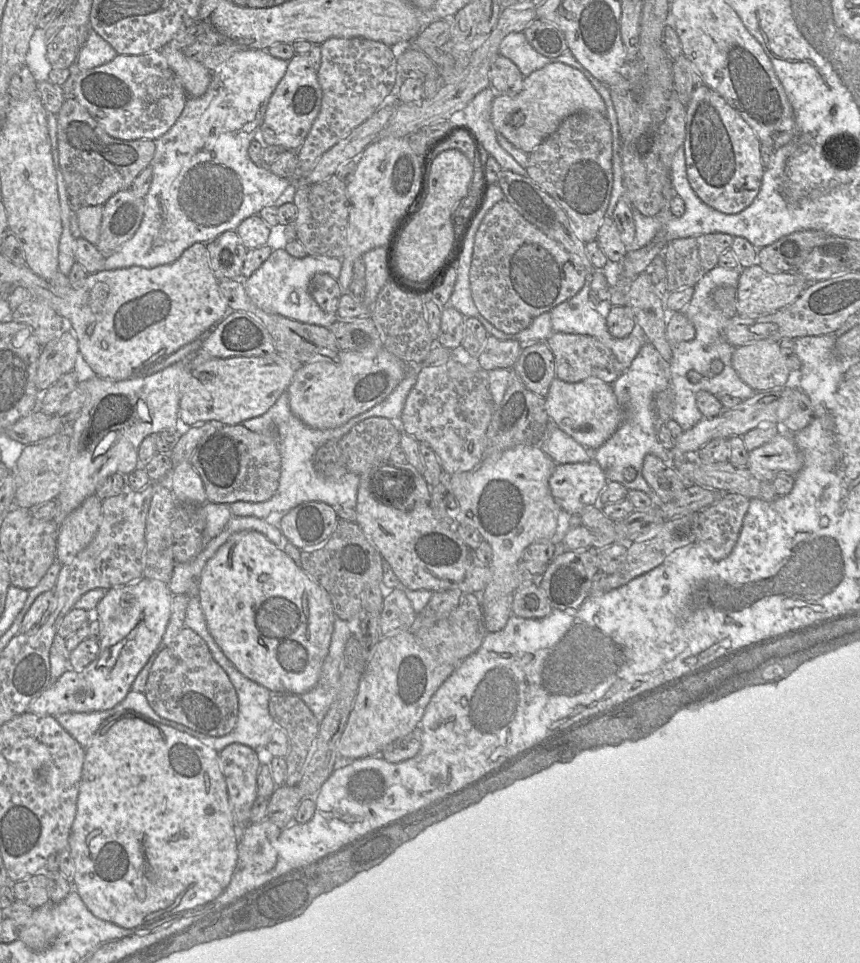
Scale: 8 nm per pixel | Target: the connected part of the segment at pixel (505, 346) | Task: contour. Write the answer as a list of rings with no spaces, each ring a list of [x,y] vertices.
[[[488,335],[478,356],[480,368],[484,371],[497,368],[512,369],[521,351],[521,344],[516,340],[500,340]]]

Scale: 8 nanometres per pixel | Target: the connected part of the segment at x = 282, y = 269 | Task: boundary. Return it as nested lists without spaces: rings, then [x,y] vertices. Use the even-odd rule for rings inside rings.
[[[277,249],[273,250],[269,258],[250,277],[242,280],[248,297],[265,312],[329,328],[338,320],[338,316],[326,313],[319,307],[309,293],[309,283],[317,273],[326,273],[338,279],[341,266],[342,261],[339,258],[307,255],[299,259],[291,256],[285,249]]]

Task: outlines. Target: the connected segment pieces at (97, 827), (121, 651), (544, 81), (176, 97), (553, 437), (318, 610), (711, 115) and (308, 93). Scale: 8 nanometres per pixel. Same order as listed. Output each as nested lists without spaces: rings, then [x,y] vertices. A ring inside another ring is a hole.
[[[120,711],[102,722],[90,745],[86,748],[78,809],[68,843],[68,850],[75,865],[75,874],[72,879],[73,889],[77,891],[95,917],[122,928],[132,929],[147,924],[161,923],[168,916],[206,908],[212,900],[223,893],[239,867],[239,840],[240,829],[233,816],[217,751],[186,733],[134,711]]]
[[[148,578],[107,590],[94,611],[94,617],[101,623],[99,655],[83,670],[69,669],[63,673],[31,702],[28,712],[57,716],[108,710],[121,703],[163,638],[172,612],[173,596],[167,584]],[[106,651],[110,651],[110,658],[104,661],[102,653]]]
[[[555,62],[524,77],[523,88],[518,94],[498,94],[492,102],[491,120],[497,134],[503,135],[516,148],[530,153],[554,133],[566,117],[580,111],[597,111],[606,116],[606,105],[581,71]]]
[[[160,51],[140,55],[118,54],[106,64],[80,71],[74,83],[73,96],[108,135],[121,140],[158,139],[175,124],[189,97],[181,79]]]
[[[551,420],[547,426],[547,436],[541,442],[540,448],[557,464],[591,461],[586,448],[560,430]]]
[[[251,530],[232,535],[204,567],[198,598],[214,641],[245,677],[271,693],[300,696],[316,685],[336,620],[331,600],[317,582],[264,535]]]
[[[704,85],[697,89],[685,105],[686,134],[683,143],[687,179],[696,195],[708,206],[725,214],[747,208],[760,191],[765,166],[761,158],[761,142],[752,128],[719,94]]]
[[[295,54],[288,61],[285,75],[273,91],[263,122],[254,137],[266,146],[282,146],[297,151],[303,144],[322,102],[322,89],[318,82],[317,71],[311,66],[308,54]]]

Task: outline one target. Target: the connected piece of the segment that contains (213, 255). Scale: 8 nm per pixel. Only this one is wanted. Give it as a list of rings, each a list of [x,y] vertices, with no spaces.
[[[226,231],[206,244],[209,263],[218,280],[241,279],[248,249],[236,231]]]

